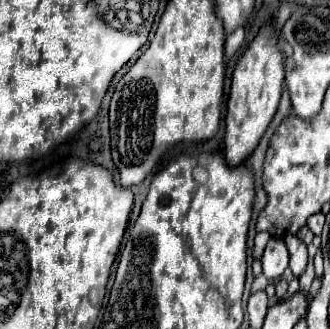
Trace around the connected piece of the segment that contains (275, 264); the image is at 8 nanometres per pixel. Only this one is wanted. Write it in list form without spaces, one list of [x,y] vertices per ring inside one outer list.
[[[281,237],[269,239],[261,263],[263,263],[263,275],[267,279],[279,279],[283,275],[285,267],[289,265],[289,253]]]

